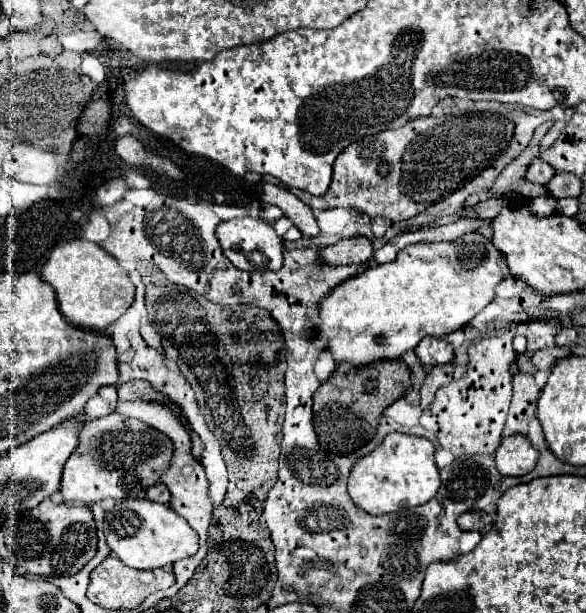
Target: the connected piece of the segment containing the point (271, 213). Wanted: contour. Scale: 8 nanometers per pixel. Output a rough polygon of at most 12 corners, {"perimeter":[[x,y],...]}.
{"perimeter":[[266,203],[260,209],[260,217],[274,223],[282,217],[280,207]]}

